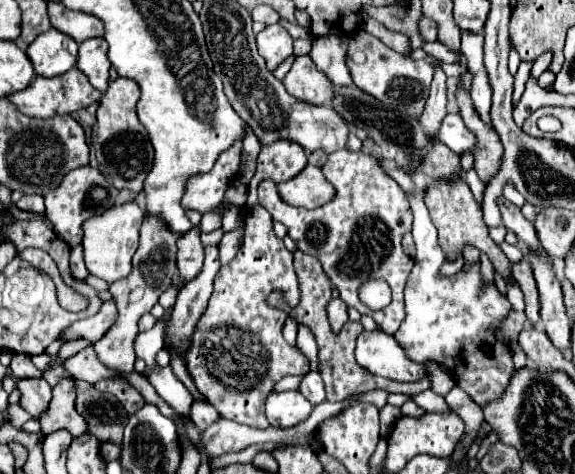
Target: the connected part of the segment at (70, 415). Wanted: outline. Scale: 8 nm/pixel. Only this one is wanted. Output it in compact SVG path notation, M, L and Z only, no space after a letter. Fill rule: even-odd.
M71 377L59 379L59 383L53 389L53 399L49 403L49 409L39 419L45 435L61 427L69 429L73 437L81 437L89 433L89 425L85 423L85 417L81 417L75 409L75 397L77 397L75 391L77 391L75 379Z

